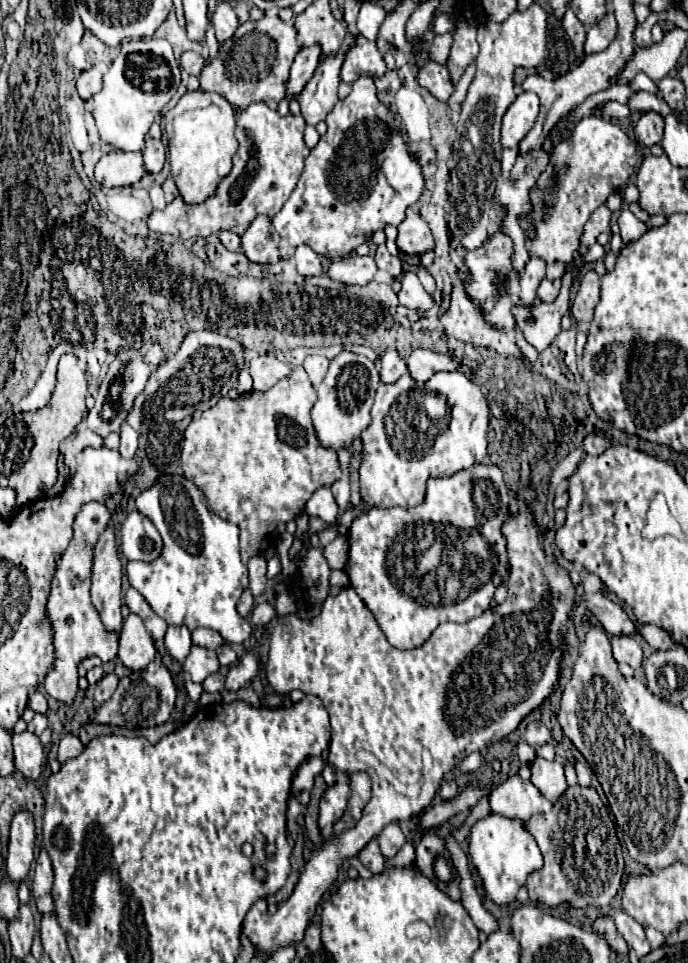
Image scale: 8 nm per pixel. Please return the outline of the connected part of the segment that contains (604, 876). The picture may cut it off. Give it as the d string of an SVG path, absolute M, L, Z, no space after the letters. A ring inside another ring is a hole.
M570 786L548 814L532 816L524 822L524 828L532 834L544 856L544 866L526 880L532 902L548 908L566 902L576 908L602 908L610 904L620 888L624 858L610 812L594 788Z

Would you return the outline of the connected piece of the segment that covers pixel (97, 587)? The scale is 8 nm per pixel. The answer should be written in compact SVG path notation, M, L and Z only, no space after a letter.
M108 526L94 548L92 602L108 630L122 628L122 562L114 528Z

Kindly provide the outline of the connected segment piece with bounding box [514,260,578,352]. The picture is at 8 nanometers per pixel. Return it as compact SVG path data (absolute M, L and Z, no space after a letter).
M576 260L568 264L566 274L562 276L562 288L554 302L542 302L534 310L514 308L516 326L524 332L524 338L528 344L532 344L538 352L542 352L560 332L560 320L570 308L570 292L574 286L574 272L576 272Z

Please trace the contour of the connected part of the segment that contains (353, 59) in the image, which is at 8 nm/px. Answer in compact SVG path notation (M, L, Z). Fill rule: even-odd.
M358 36L356 44L346 52L346 60L340 70L340 80L352 84L358 76L370 76L376 80L382 78L384 74L386 74L386 62L378 52L376 44L366 40L364 36Z

